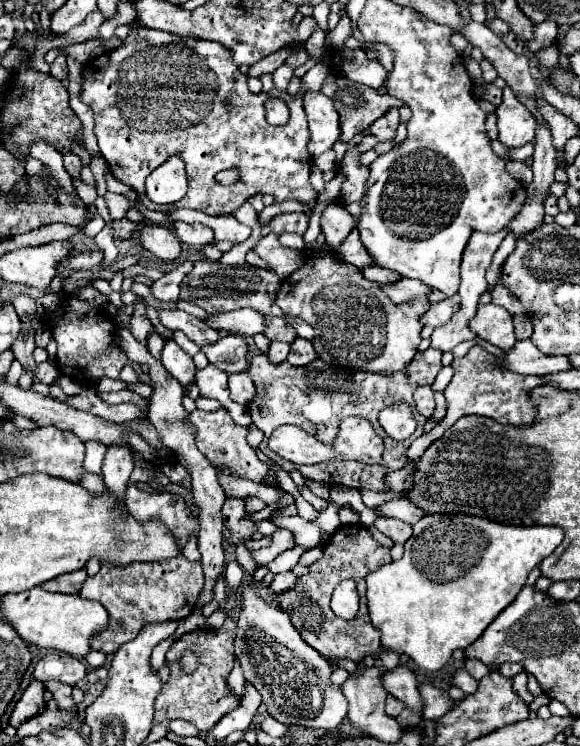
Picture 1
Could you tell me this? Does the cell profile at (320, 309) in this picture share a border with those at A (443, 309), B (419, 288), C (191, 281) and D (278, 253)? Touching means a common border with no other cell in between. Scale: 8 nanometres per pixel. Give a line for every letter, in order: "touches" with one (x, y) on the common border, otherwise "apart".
A: touches (423, 314)
B: touches (402, 302)
C: touches (275, 300)
D: touches (294, 270)

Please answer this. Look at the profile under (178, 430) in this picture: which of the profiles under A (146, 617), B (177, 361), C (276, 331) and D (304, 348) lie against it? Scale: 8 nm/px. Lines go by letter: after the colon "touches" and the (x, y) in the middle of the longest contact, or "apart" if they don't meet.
A: touches (203, 583)
B: touches (171, 375)
C: apart
D: apart

